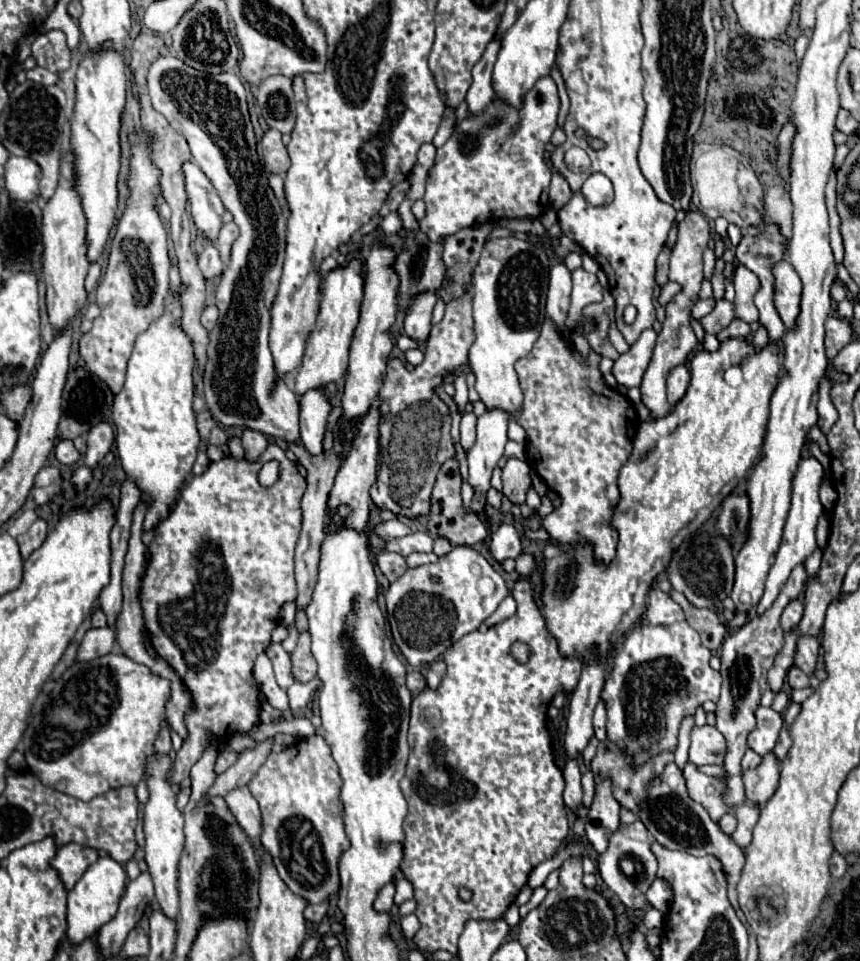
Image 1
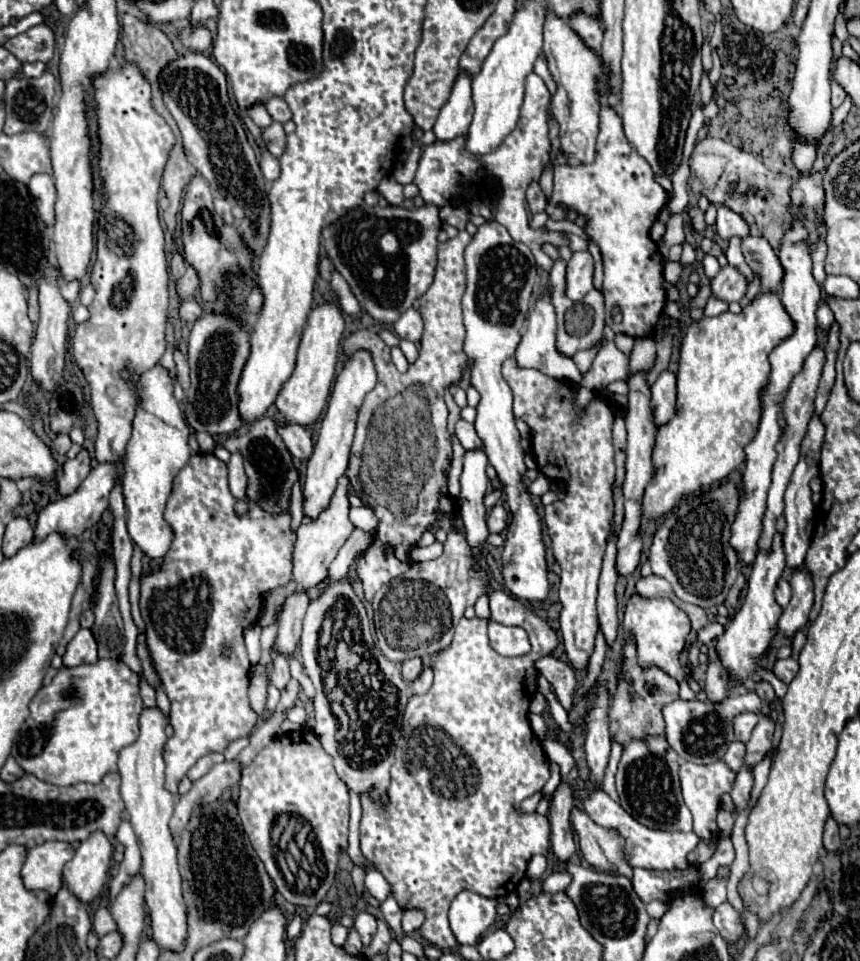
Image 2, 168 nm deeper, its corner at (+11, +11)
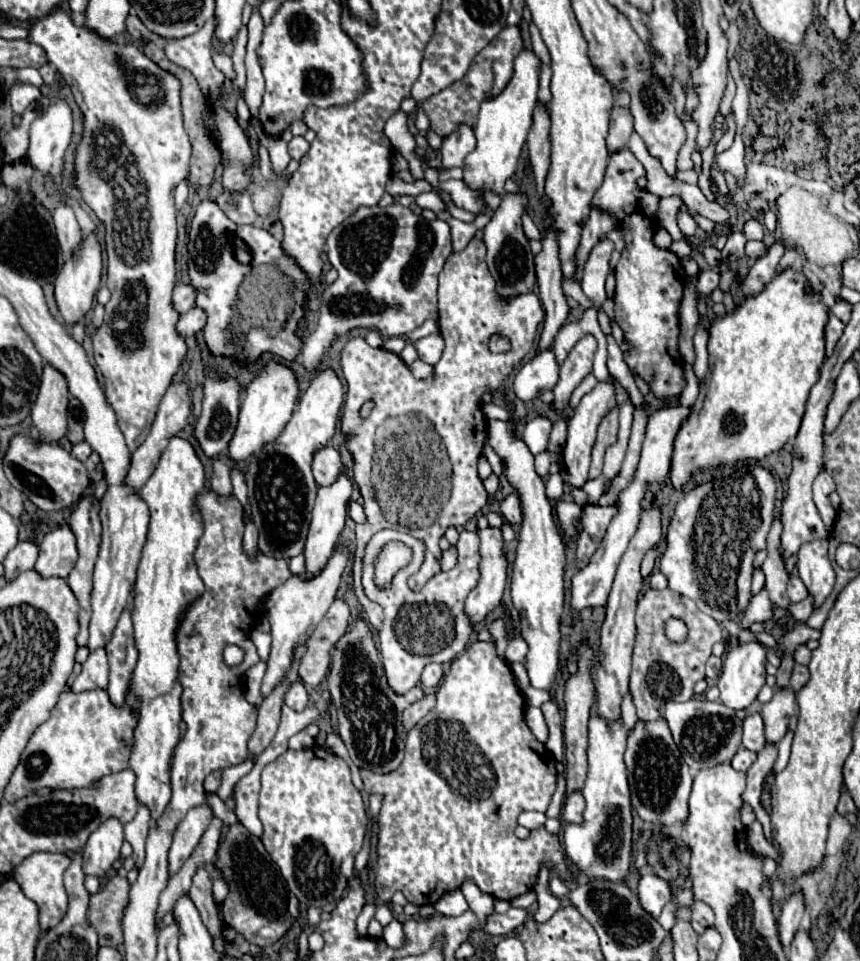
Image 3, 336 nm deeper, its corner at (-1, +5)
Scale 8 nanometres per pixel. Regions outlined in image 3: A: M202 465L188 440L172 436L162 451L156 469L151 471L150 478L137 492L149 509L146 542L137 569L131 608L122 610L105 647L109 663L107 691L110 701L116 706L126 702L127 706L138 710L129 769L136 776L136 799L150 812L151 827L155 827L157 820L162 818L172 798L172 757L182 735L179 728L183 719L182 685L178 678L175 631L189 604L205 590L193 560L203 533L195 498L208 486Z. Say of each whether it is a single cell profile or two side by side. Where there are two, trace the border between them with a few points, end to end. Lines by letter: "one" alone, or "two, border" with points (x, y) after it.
A: two, border (131, 608), (136, 663), (128, 680), (126, 701)

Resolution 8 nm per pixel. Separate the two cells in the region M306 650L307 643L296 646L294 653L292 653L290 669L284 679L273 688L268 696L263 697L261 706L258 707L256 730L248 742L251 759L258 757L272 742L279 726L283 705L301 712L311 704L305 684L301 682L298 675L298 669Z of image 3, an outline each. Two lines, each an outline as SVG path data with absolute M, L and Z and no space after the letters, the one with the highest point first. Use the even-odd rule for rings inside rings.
M307 643L296 646L294 653L292 653L290 669L285 674L284 679L273 688L268 696L263 697L261 706L258 707L256 730L254 730L248 742L251 759L258 757L276 735L281 719L281 708L285 705L286 692L292 682L299 680L298 669L306 650Z
M301 679L295 680L288 687L286 692L284 703L297 712L304 711L307 705L311 704L309 695L306 691L305 684L301 682Z

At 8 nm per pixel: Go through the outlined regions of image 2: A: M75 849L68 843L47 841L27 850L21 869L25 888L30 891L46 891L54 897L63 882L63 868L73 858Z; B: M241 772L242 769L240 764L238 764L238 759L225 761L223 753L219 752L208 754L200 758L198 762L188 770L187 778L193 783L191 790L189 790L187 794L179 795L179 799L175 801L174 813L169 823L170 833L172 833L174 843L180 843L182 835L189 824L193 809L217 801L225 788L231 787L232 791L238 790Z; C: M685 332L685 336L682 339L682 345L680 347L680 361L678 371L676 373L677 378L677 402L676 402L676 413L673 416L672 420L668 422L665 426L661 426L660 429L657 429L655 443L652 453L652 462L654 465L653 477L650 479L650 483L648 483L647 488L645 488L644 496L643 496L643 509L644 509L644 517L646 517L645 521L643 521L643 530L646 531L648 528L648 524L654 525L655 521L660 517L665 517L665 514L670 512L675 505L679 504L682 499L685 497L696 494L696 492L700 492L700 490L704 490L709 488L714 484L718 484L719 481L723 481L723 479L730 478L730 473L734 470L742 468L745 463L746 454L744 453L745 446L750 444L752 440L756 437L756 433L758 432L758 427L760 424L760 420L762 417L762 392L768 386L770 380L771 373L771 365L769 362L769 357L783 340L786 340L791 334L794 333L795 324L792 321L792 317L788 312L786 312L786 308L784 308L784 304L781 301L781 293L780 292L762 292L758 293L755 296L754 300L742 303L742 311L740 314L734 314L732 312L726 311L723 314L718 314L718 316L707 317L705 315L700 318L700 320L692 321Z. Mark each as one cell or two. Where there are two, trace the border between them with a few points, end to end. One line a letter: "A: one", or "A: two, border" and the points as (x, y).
A: one
B: two, border (224, 761), (216, 763), (193, 783)
C: one

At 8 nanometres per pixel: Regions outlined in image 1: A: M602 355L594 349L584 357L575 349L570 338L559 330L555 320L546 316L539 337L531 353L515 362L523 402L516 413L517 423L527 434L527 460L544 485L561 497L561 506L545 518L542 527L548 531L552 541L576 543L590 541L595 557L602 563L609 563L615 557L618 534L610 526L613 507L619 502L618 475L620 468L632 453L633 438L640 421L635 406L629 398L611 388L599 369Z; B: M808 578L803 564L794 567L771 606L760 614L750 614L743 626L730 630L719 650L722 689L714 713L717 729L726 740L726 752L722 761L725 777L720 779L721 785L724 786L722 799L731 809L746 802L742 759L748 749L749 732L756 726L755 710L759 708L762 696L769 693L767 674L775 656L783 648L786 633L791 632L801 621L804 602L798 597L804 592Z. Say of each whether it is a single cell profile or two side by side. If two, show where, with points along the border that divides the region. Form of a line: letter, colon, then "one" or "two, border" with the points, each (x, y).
A: one
B: two, border (797, 599), (795, 598), (780, 614), (779, 625), (786, 632)

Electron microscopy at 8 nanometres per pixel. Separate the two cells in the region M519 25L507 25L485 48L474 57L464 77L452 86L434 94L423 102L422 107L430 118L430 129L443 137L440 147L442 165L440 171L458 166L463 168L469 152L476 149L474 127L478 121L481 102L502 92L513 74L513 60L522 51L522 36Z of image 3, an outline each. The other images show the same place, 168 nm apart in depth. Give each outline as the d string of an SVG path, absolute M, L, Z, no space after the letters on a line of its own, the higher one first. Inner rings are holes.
M507 25L485 48L474 57L464 77L452 86L434 94L423 102L422 107L430 118L430 129L442 137L449 136L459 124L475 127L481 102L502 92L513 74L513 60L522 51L519 25Z
M466 123L459 124L454 132L443 137L439 149L442 154L440 171L446 171L455 166L463 168L467 154L476 149L476 144L474 127Z

